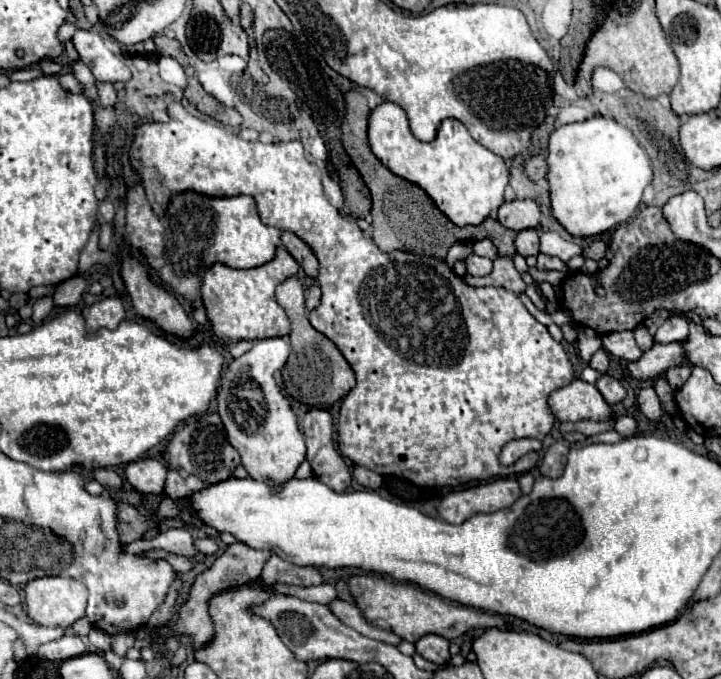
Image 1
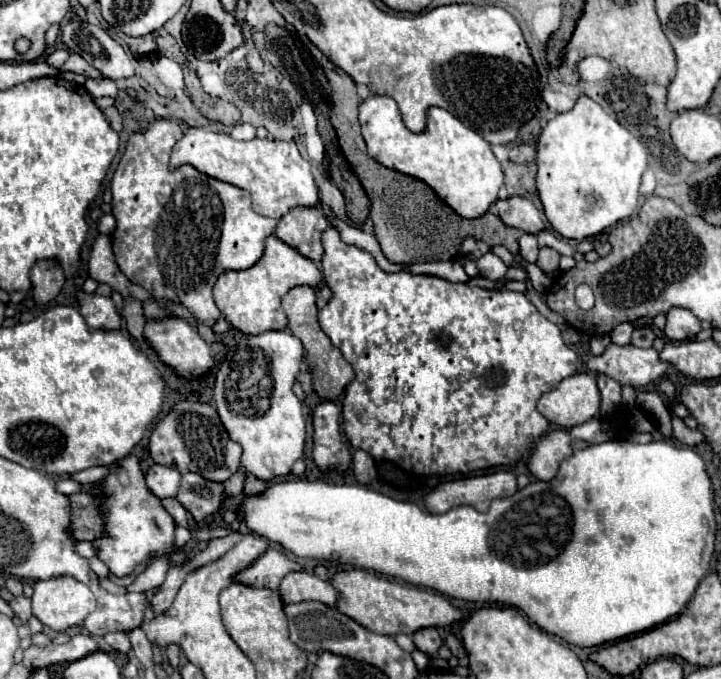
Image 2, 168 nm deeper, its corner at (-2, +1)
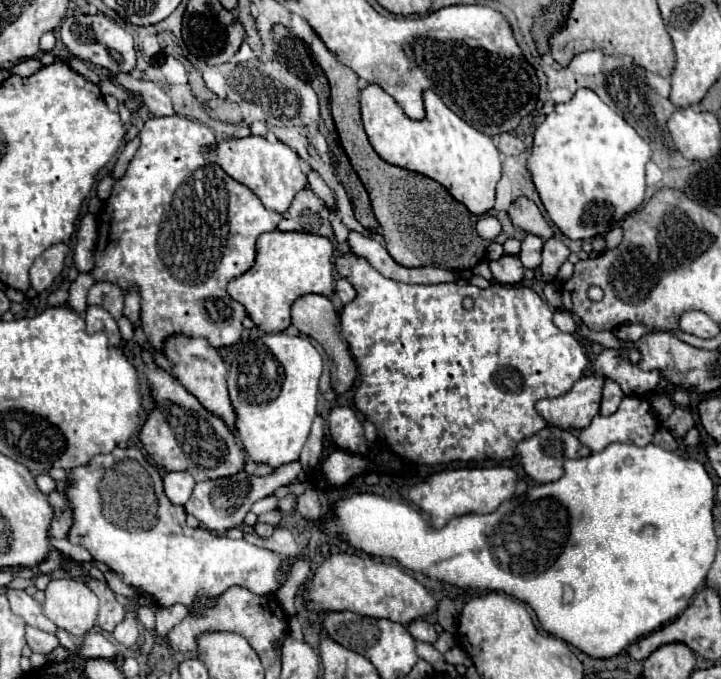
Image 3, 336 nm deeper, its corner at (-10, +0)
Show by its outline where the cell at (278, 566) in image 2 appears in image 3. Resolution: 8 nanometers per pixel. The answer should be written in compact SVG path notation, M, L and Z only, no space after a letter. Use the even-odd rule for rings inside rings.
M118 446L112 454L100 454L92 458L88 466L72 470L66 494L72 498L72 506L76 506L76 522L72 524L68 540L84 546L96 562L110 566L118 578L130 586L136 586L142 594L154 596L164 608L176 602L194 606L198 594L220 596L230 586L242 586L254 594L270 594L276 592L290 574L290 568L284 566L286 558L272 550L248 544L246 540L212 536L208 530L188 528L184 506L176 506L166 498L158 468L150 464L138 448Z

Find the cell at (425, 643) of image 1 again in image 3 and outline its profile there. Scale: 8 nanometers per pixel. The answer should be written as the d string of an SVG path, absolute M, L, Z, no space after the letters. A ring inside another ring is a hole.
M416 620L416 622L412 622L412 624L408 626L408 630L410 630L410 634L412 634L416 640L420 640L420 642L434 644L434 642L438 640L436 628L434 628L432 624L428 624L426 620Z

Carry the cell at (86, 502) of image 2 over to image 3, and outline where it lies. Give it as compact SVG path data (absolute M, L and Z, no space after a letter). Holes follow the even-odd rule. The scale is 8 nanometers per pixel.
M50 492L48 494L48 500L52 502L54 510L56 510L56 518L52 520L52 526L50 526L50 534L54 538L68 538L68 532L72 528L72 522L74 522L74 516L72 516L72 504L68 502L66 494L64 492Z

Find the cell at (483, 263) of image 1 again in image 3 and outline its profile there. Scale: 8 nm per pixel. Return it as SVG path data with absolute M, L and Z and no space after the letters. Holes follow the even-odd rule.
M504 254L502 258L490 262L490 270L492 270L492 276L504 284L516 284L524 278L524 268L520 258L510 254Z

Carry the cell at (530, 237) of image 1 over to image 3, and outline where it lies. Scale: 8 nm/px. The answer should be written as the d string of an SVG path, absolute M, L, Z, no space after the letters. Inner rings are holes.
M528 234L522 242L522 252L520 252L520 262L524 264L524 268L536 268L540 266L540 254L542 254L542 248L544 248L544 240L534 236L534 234Z

